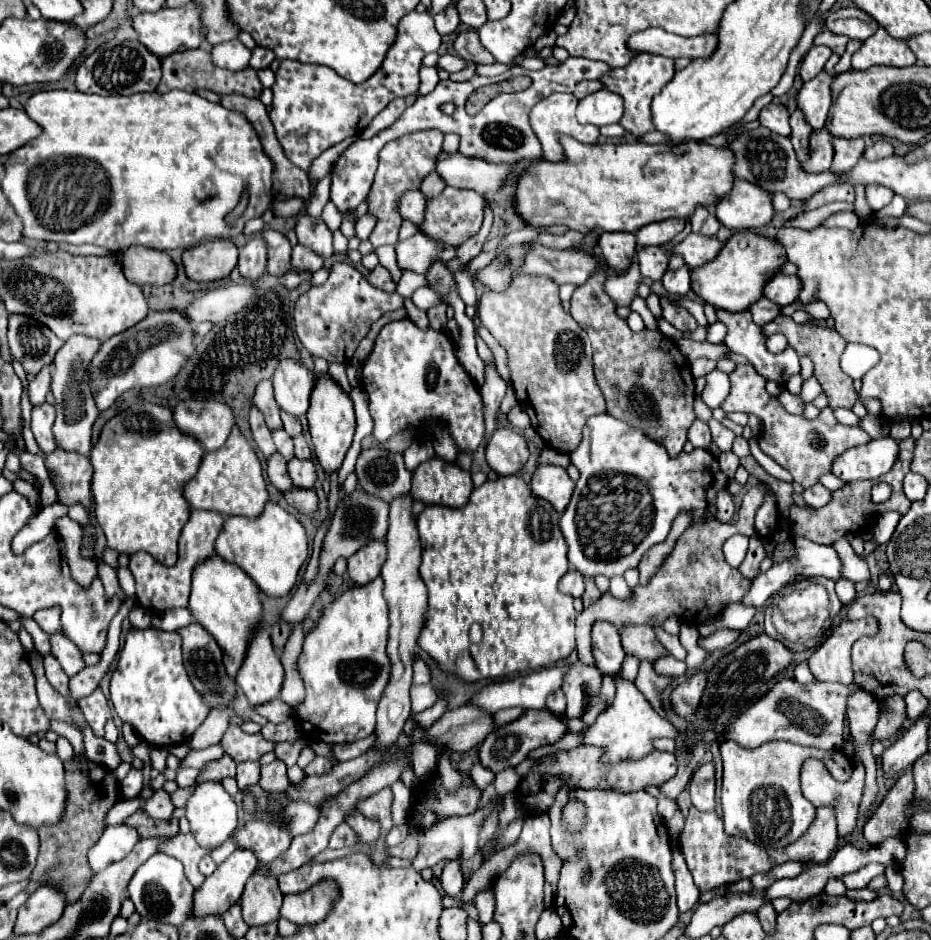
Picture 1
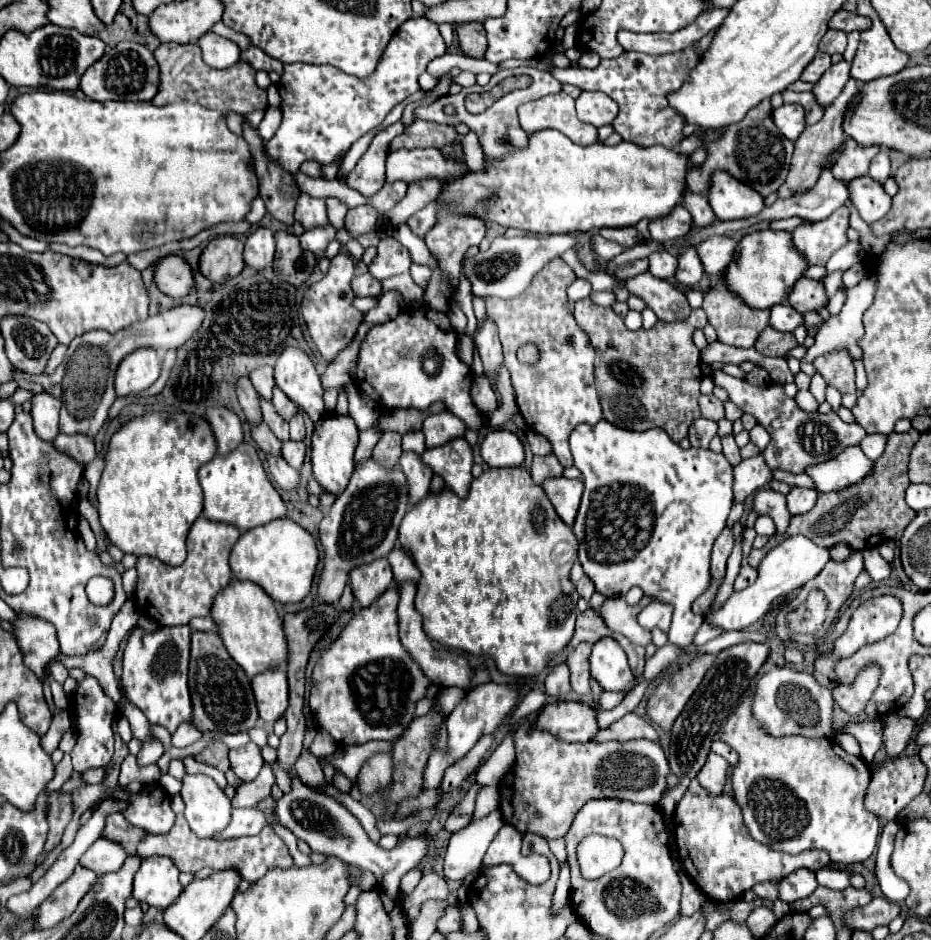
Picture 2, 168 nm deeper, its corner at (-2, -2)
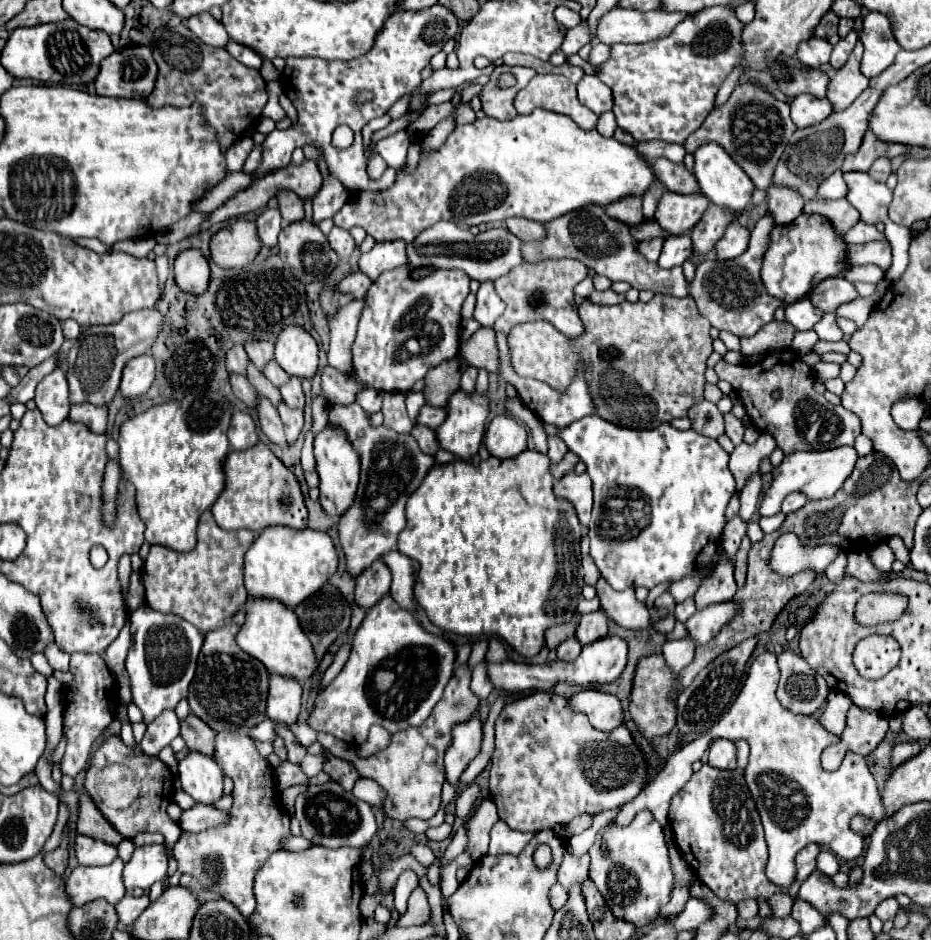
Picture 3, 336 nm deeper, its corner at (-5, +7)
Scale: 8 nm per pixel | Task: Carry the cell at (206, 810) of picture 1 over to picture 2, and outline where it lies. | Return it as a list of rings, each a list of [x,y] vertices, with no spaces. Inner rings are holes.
[[[201,773],[185,775],[181,797],[185,801],[185,819],[199,837],[211,839],[229,823],[231,801],[211,777]]]

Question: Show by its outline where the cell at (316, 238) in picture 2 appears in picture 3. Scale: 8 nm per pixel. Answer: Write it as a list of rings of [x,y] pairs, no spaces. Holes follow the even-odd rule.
[[[328,176],[320,188],[320,192],[314,196],[314,224],[320,224],[326,218],[332,218],[348,200],[348,190],[336,180],[334,176]]]

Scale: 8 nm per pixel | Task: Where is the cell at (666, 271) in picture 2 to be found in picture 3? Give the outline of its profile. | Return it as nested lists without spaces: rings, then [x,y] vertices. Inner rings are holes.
[[[688,234],[668,236],[664,240],[664,248],[658,258],[658,264],[662,268],[674,268],[674,266],[682,266],[690,256],[692,256],[692,242]]]

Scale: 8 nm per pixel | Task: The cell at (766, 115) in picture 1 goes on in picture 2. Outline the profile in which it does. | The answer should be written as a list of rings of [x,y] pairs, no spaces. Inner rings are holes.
[[[781,105],[773,111],[773,121],[789,141],[797,141],[805,125],[805,109],[801,105]]]

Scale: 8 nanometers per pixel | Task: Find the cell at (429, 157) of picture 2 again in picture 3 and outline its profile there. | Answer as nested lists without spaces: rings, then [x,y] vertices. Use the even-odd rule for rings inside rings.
[[[400,130],[380,142],[376,142],[376,152],[386,160],[386,164],[394,170],[400,170],[406,160],[408,160],[408,146],[410,146],[410,138],[406,134],[406,130]]]

